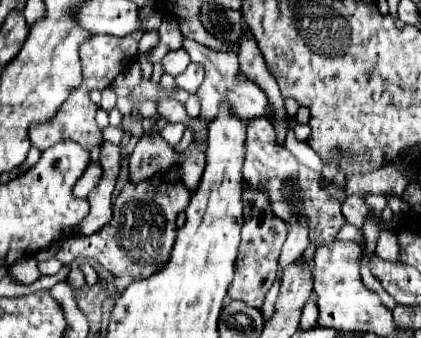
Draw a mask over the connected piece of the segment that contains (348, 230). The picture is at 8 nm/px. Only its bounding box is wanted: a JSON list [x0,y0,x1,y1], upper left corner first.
[337,223,366,245]

